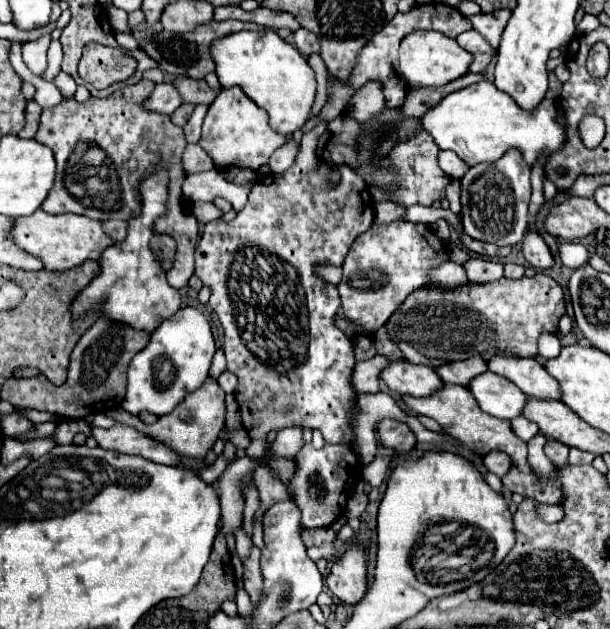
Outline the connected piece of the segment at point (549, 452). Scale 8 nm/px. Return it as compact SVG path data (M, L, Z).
M554 439L546 441L544 453L556 467L564 467L566 461L568 461L568 445L564 445L560 441L554 441Z

